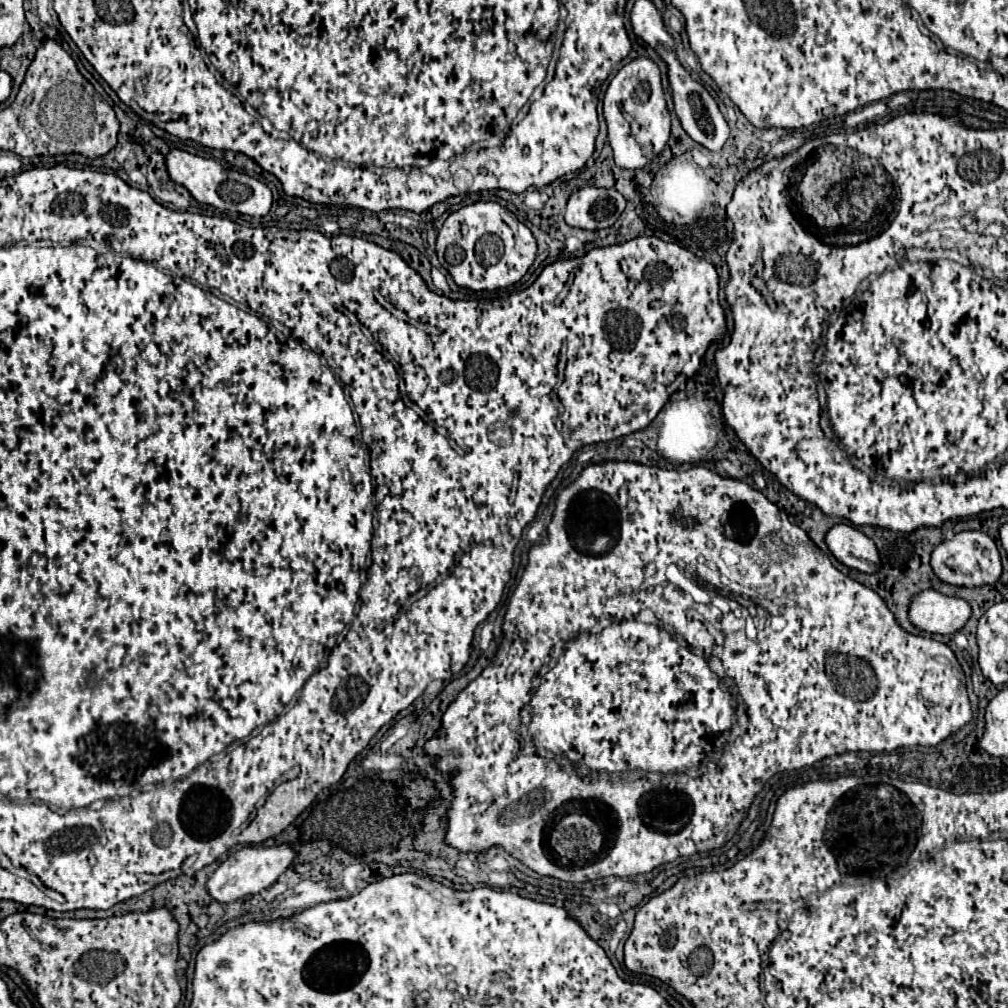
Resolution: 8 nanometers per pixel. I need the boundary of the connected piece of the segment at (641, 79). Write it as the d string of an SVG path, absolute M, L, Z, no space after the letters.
M637 57L629 61L611 79L603 97L603 117L609 129L609 145L619 167L645 167L663 151L671 133L671 115L665 105L659 67L649 57Z

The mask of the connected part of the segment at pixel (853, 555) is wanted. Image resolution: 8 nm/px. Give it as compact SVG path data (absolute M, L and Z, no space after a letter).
M841 523L829 529L825 535L825 543L833 557L847 565L849 569L857 569L861 573L875 573L881 567L879 551L875 543L857 531L853 525Z

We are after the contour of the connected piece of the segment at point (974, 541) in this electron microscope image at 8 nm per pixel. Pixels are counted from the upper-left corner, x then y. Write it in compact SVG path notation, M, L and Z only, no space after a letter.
M963 531L963 533L957 533L953 539L939 543L931 553L931 567L943 583L949 583L955 587L993 585L1003 573L999 549L995 541L983 531Z

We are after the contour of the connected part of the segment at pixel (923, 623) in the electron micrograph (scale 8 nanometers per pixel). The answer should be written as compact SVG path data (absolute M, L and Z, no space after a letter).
M935 589L921 591L909 607L911 623L927 633L953 635L971 617L971 607L961 597L947 597Z

